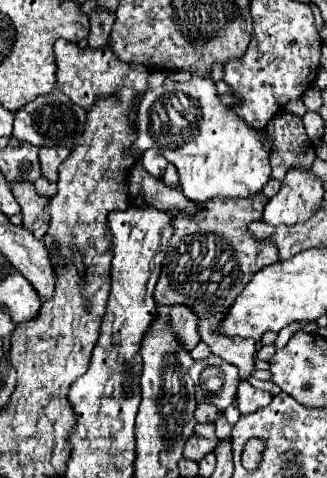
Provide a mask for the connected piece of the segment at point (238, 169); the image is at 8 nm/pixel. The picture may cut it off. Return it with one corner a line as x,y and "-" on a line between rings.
191,77
185,83
159,87
145,93
135,119
135,141
129,151
141,155
143,151
153,149
153,145
167,157
167,161
177,167
183,195
197,203
205,203
215,197
251,197
259,193
269,181
269,143
263,143
263,131
247,127
231,107
219,103
211,77

